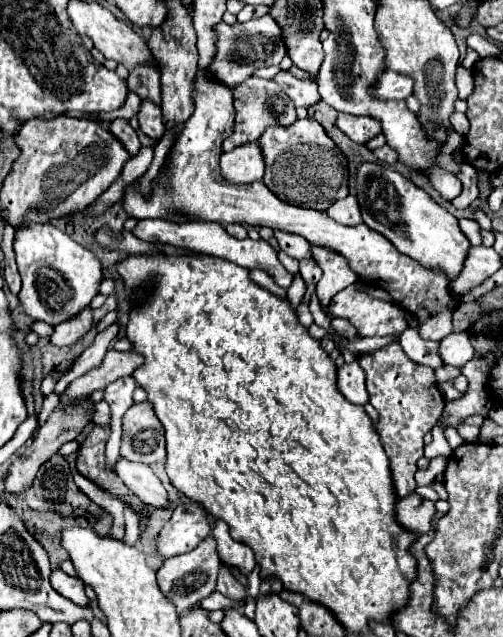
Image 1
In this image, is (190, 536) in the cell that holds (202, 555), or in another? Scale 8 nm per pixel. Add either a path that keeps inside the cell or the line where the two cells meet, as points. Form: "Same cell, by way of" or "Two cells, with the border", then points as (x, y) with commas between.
Two cells, with the border (166, 559), (194, 550), (199, 545), (199, 542), (202, 542), (205, 538), (208, 538), (211, 535)

